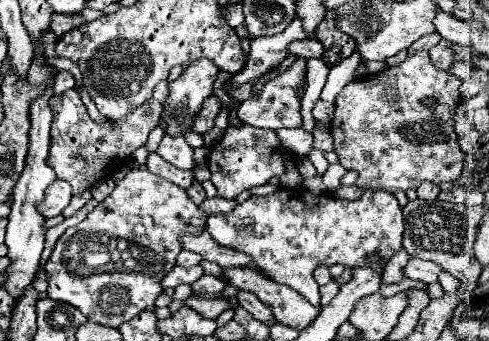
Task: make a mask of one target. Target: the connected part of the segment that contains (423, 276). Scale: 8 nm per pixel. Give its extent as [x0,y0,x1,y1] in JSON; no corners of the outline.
[403,258,443,284]

